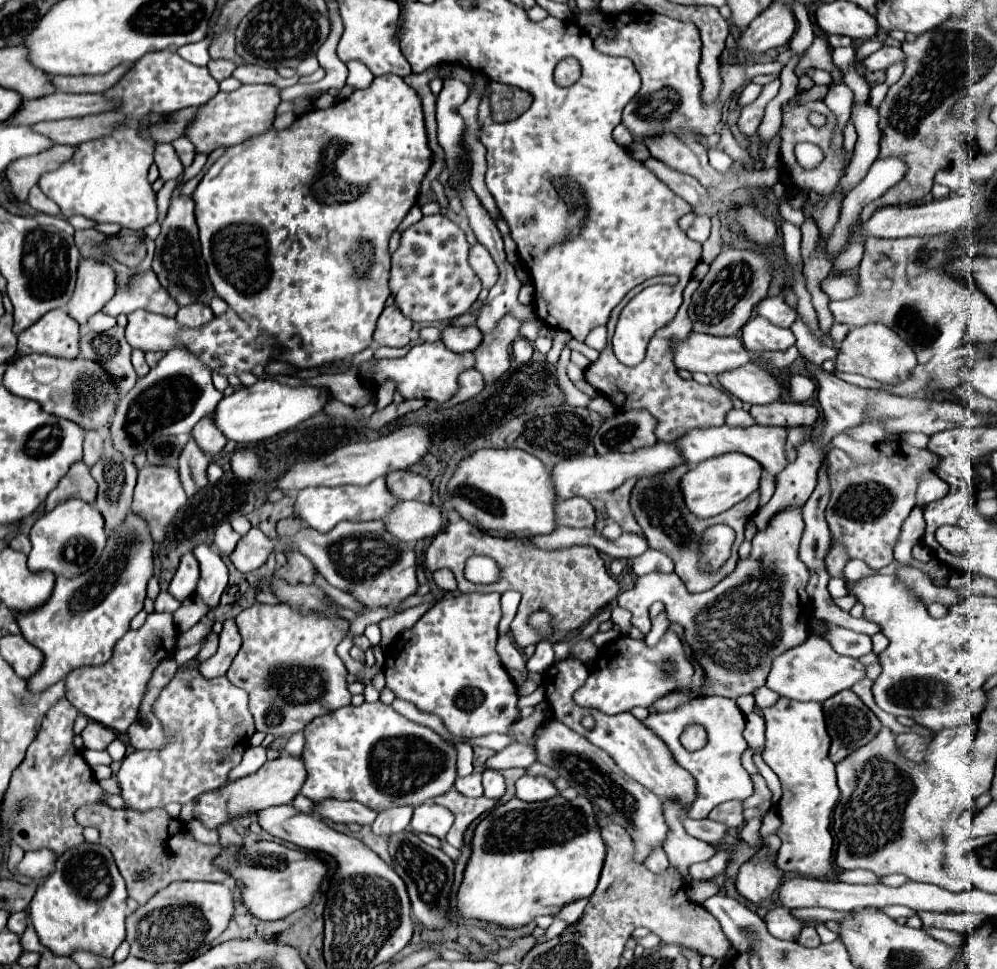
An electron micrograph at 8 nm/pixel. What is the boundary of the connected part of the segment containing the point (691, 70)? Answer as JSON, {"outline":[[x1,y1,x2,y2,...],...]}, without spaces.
{"outline":[[625,11,613,17,615,27,619,29,617,39,609,41,603,37,595,39,595,49,613,55,613,57,627,57,635,63,635,69,641,75,641,89,639,93,625,105,623,109,623,125,631,131,635,139,659,137,659,135,679,135,687,139,709,137,717,133,717,125,721,123,723,105,735,91,739,91,747,81,755,75,765,73,781,73,783,65,778,62,753,63,753,65,737,65,737,63,721,63,721,91,715,101,705,103,701,99,701,77,699,77,699,63,701,63,701,37,693,23,683,23,671,19,667,15,659,15,653,11]]}

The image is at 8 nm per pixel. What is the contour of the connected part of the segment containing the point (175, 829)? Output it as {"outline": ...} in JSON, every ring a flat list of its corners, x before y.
{"outline":[[91,803,81,807,75,813,75,819,83,825,83,827,95,827,99,829,99,843,103,847,109,847,109,851,113,853,113,859,117,863,117,869,121,871,125,883,127,883,127,893,129,897,133,897,139,905,143,905,149,895,155,895,159,889,167,887,169,883,183,879,183,881,225,881,227,875,223,871,219,871,217,867,213,867,213,857,221,853,221,845,201,845,197,841,193,841,183,825,177,819,171,819,163,809,153,809,153,811,133,811,133,809,111,809,109,805,103,803]]}

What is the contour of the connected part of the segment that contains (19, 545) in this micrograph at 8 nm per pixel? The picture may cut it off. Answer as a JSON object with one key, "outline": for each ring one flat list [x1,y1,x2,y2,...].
{"outline":[[19,533,17,537,13,537,9,541,9,547,13,547,15,551,23,551,25,555,31,551,31,543,29,543,29,537,25,533]]}

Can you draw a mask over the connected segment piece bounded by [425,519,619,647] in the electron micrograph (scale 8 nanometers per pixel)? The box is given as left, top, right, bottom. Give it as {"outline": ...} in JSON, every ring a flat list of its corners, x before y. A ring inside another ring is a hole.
{"outline":[[463,519,457,523,449,523,443,531,439,531,433,537,431,545,425,551,425,567,429,571,437,571,443,567,451,569,457,577,461,593,473,593,473,591,505,593,509,589,519,591,521,605,511,623,511,633,519,647,535,645,537,641,541,641,541,635,527,625,529,613,539,611,539,609,551,613,553,627,555,627,553,639,561,641,571,629,579,627,583,621,587,621,591,615,595,615,597,609,609,605,619,593,617,581,609,577,609,573,605,569,605,561,601,559,599,551,591,545,589,547,585,547,585,545,569,547,565,551,541,551,539,547,533,547,529,543,529,539,493,537,489,533,479,531,477,527,471,527],[473,555,487,555,497,561,497,565,501,569,501,577,497,583,491,583,487,587,487,585,475,585,465,579,465,573,463,573,465,561]]}

